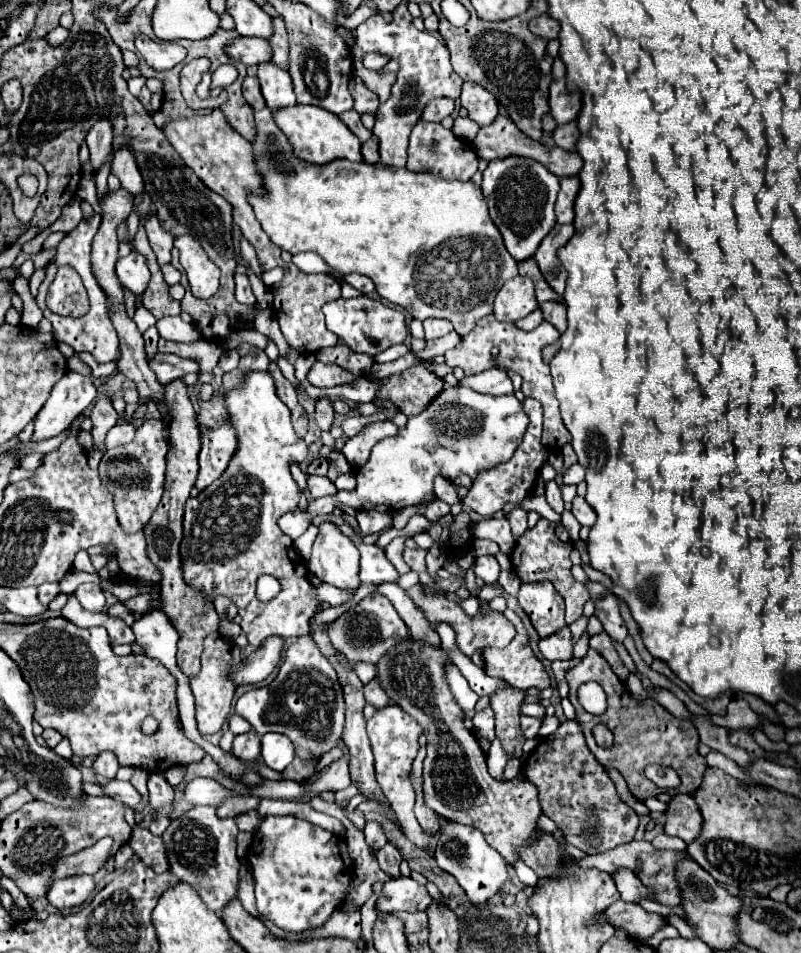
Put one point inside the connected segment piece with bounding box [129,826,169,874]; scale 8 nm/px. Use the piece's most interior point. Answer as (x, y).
(149, 848)

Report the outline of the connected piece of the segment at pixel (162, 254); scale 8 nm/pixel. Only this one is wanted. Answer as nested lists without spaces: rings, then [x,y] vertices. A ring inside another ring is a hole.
[[[151,212],[151,214],[147,214],[147,216],[143,218],[143,226],[145,226],[145,230],[147,230],[149,244],[151,244],[153,252],[157,254],[159,266],[169,264],[169,262],[171,262],[171,248],[173,248],[173,236],[171,236],[171,232],[163,230],[163,226],[159,224],[155,212]]]

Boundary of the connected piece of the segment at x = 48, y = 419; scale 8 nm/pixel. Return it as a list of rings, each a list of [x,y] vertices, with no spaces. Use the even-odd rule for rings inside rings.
[[[67,372],[53,388],[43,410],[35,418],[35,430],[31,440],[41,442],[67,430],[73,420],[91,406],[97,390],[91,376]]]

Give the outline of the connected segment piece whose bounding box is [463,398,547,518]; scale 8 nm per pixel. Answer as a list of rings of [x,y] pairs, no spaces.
[[[525,398],[523,400],[525,412],[529,416],[529,428],[519,444],[519,448],[515,450],[515,456],[511,456],[511,460],[497,464],[495,468],[487,468],[487,472],[479,472],[479,476],[473,480],[473,486],[469,490],[469,494],[463,500],[465,508],[471,508],[473,512],[477,512],[483,518],[491,518],[495,512],[503,510],[503,506],[507,502],[511,504],[521,504],[527,496],[533,494],[535,490],[535,482],[539,478],[541,466],[547,462],[547,450],[541,446],[541,438],[543,431],[543,409],[541,404],[533,398]]]

